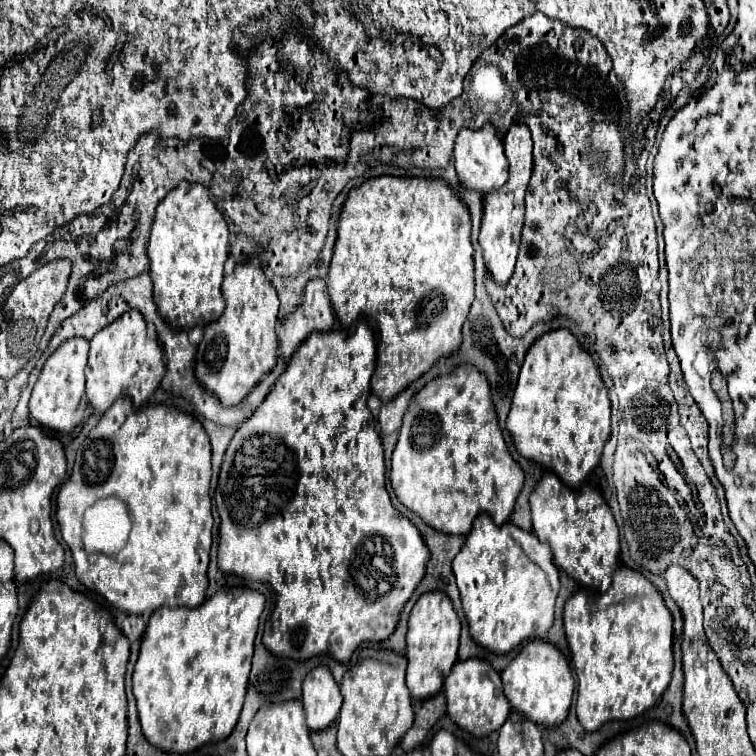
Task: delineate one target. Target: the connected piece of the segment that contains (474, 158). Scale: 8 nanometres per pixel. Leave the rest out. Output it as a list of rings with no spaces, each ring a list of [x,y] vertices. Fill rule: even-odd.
[[[485,124],[479,130],[467,130],[467,128],[461,130],[457,134],[457,140],[455,140],[453,164],[455,164],[455,170],[457,170],[461,184],[465,188],[479,190],[483,194],[491,192],[493,188],[501,188],[509,178],[509,172],[507,172],[509,162],[503,154],[503,142],[501,142],[493,124]]]

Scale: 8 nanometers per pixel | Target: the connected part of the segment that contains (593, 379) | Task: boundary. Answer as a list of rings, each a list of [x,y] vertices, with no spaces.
[[[567,328],[543,334],[527,350],[507,430],[525,458],[551,468],[567,486],[579,486],[599,464],[603,444],[611,434],[611,402],[599,366]]]

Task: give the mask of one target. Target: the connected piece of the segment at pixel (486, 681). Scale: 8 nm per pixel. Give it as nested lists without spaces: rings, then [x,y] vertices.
[[[479,658],[455,662],[451,674],[445,678],[445,698],[449,718],[473,736],[487,736],[493,730],[499,730],[511,712],[511,706],[503,694],[499,672],[493,670],[489,662]]]

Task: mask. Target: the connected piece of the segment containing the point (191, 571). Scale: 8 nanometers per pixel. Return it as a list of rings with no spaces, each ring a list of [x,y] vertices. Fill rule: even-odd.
[[[119,398],[97,422],[97,426],[87,434],[85,442],[79,446],[77,450],[77,458],[75,458],[75,466],[73,472],[69,476],[69,480],[61,486],[59,494],[57,494],[57,512],[55,518],[59,522],[61,528],[61,536],[67,542],[67,546],[71,548],[73,560],[75,560],[75,574],[77,578],[93,592],[105,596],[115,608],[125,610],[129,614],[151,614],[153,610],[161,608],[161,606],[199,606],[205,600],[205,590],[207,590],[207,566],[209,566],[209,550],[211,550],[211,528],[213,528],[213,516],[211,516],[211,496],[209,496],[209,482],[211,482],[211,444],[209,444],[209,436],[205,432],[205,428],[199,424],[199,420],[195,420],[191,414],[175,408],[175,406],[165,406],[165,404],[153,404],[153,406],[141,406],[135,408],[129,398]],[[109,496],[117,496],[119,500],[125,502],[129,516],[131,516],[131,532],[127,538],[127,544],[113,556],[107,554],[97,554],[97,552],[87,552],[81,538],[83,538],[83,514],[85,510],[95,504],[101,498],[109,498]]]

